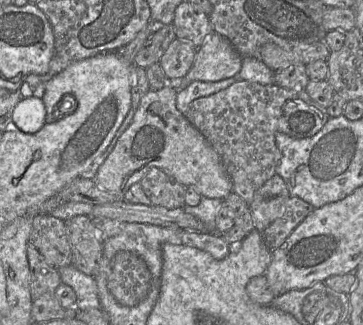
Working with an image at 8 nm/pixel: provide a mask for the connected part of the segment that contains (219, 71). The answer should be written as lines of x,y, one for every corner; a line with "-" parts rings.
215,32
207,36
197,48
195,61
188,74
181,79
170,80
177,93
193,81
220,81
235,77
242,67
242,56
224,36

